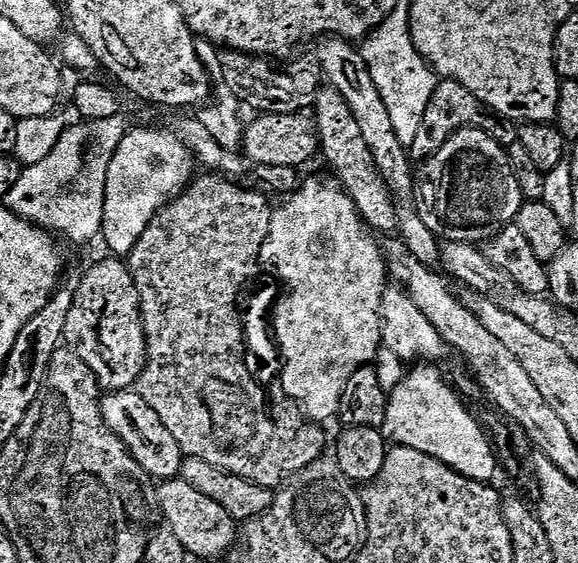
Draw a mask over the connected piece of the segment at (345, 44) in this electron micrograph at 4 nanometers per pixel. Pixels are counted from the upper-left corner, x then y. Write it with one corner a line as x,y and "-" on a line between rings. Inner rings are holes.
338,36
324,37
319,44
315,50
316,56
319,57
318,65
329,85
337,92
341,92
341,96
345,96
345,104
349,104
357,124
361,127
365,144
369,147
369,152
373,152
373,160
377,163
385,184
396,199
403,200
410,194
412,197
417,190
417,177
415,178
414,172
411,171
413,159
408,147
403,146
401,140
397,140
393,120
385,109
385,100
381,100
381,92
377,92
377,84
373,84
373,76
369,76
369,68
363,59
362,49
348,39

